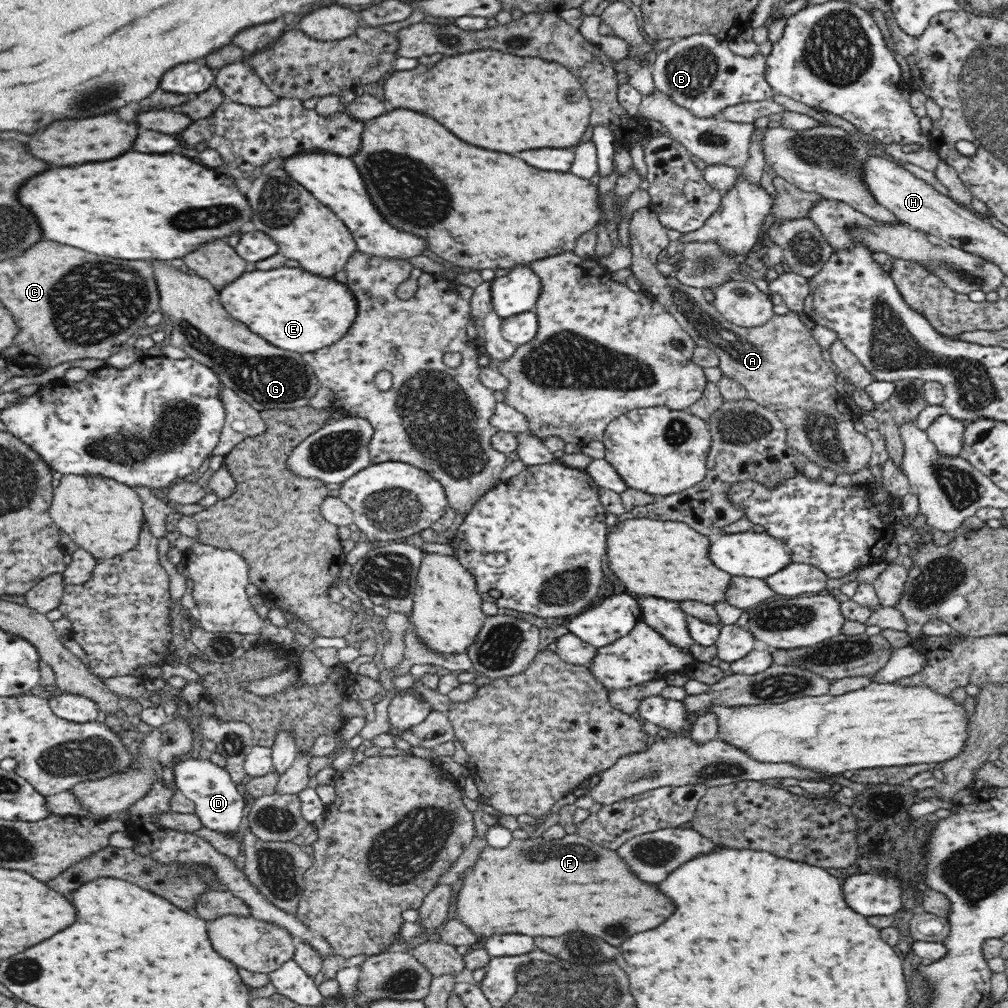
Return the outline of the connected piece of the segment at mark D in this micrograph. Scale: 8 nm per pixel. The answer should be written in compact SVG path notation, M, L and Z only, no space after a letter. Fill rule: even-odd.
M186 756L172 765L172 778L177 790L194 803L195 814L204 823L204 827L239 835L237 828L244 818L245 795L238 791L238 786L232 781L230 772L225 767L214 764L208 758Z

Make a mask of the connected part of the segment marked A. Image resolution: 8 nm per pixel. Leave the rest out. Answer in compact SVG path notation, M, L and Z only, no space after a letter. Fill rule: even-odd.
M649 207L638 209L631 218L629 228L631 269L640 285L644 285L648 295L669 311L678 325L682 327L682 331L685 331L697 346L706 346L714 354L717 354L720 370L747 390L747 399L754 400L757 404L769 408L778 415L782 424L785 424L786 440L790 446L798 449L804 456L818 463L822 468L835 468L837 474L843 470L849 470L854 474L859 468L869 464L872 452L870 439L854 429L854 420L857 417L841 401L842 396L836 390L837 375L822 357L821 346L812 337L808 322L803 315L791 311L785 316L774 314L767 324L760 327L735 326L727 322L716 310L716 307L706 300L703 290L683 285L673 274L663 276L658 271L661 251L667 248L671 242L666 235L667 229L659 221L655 212L652 212Z

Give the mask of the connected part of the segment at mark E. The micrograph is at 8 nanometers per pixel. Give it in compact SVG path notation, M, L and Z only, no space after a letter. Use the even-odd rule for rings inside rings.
M298 268L246 272L217 290L232 319L282 350L302 354L323 349L342 338L354 324L357 306L347 285L312 276Z

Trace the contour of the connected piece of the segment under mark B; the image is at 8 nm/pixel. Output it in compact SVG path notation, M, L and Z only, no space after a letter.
M697 34L683 39L674 39L664 51L654 53L652 63L648 66L655 87L674 104L685 108L698 118L721 118L722 112L730 106L738 106L742 102L758 102L773 100L775 90L766 80L767 56L757 52L750 58L736 56L728 47L728 40L718 39L712 35Z

